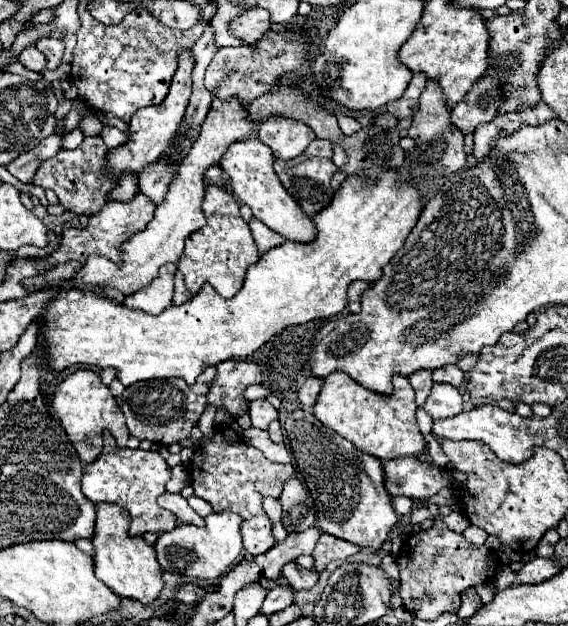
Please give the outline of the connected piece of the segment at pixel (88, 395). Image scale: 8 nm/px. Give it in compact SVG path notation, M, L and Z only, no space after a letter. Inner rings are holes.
M80 368L74 374L70 374L64 382L58 384L52 406L82 462L94 462L98 458L98 454L102 452L102 432L104 430L112 432L112 436L116 438L116 444L120 448L126 446L130 432L126 428L124 414L122 414L116 398L112 396L110 388L104 386L98 372Z

